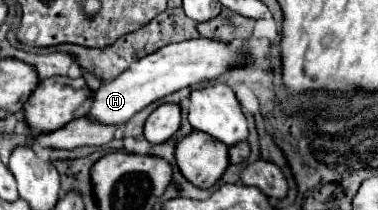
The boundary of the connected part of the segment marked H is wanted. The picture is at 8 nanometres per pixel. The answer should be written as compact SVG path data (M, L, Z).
M190 39L190 41L166 45L164 49L158 49L156 53L134 61L116 79L104 81L94 91L94 95L92 95L94 103L92 103L90 111L86 113L86 117L90 121L102 123L102 125L122 125L132 115L142 111L146 105L162 99L178 89L184 89L188 85L214 79L214 77L230 71L242 59L244 59L244 55L238 49L234 49L228 43L212 41L212 39Z

